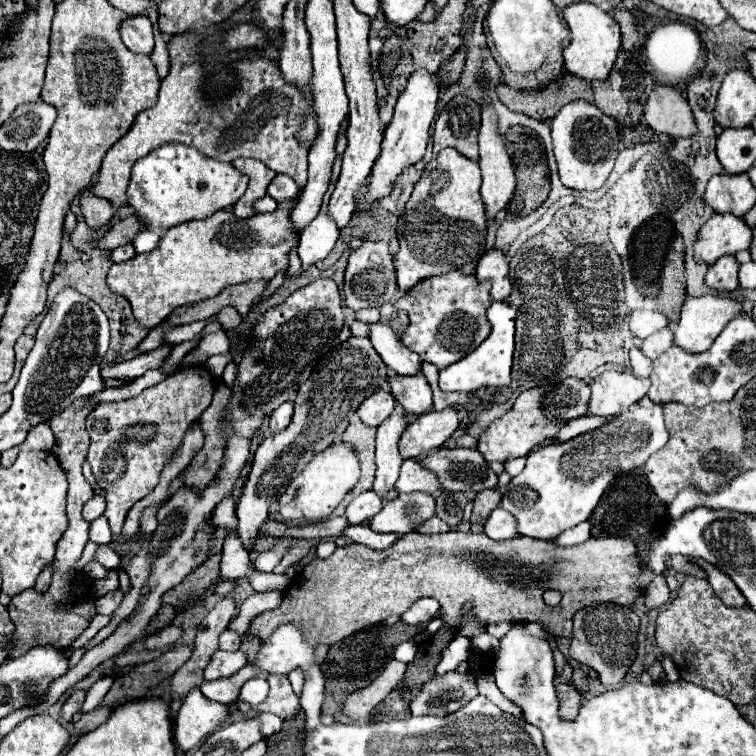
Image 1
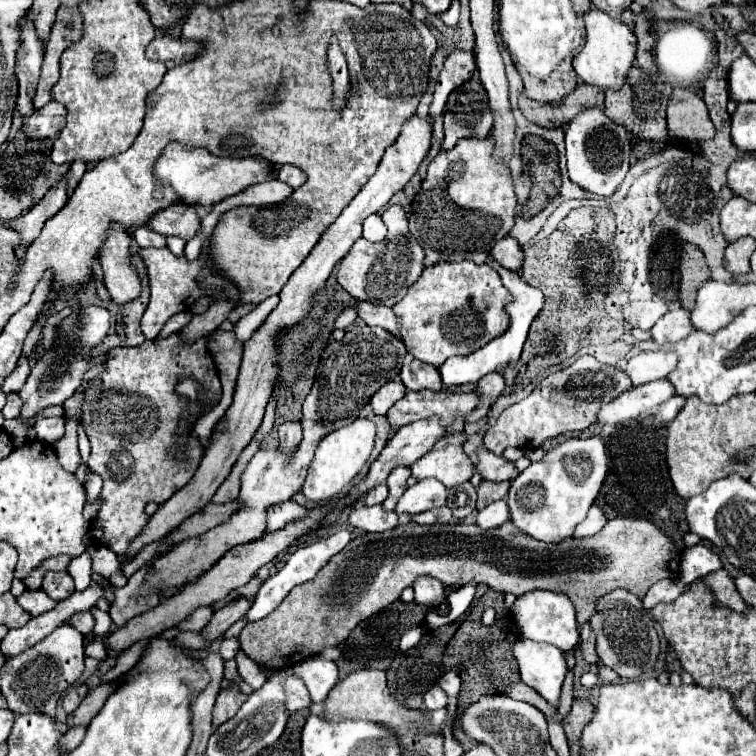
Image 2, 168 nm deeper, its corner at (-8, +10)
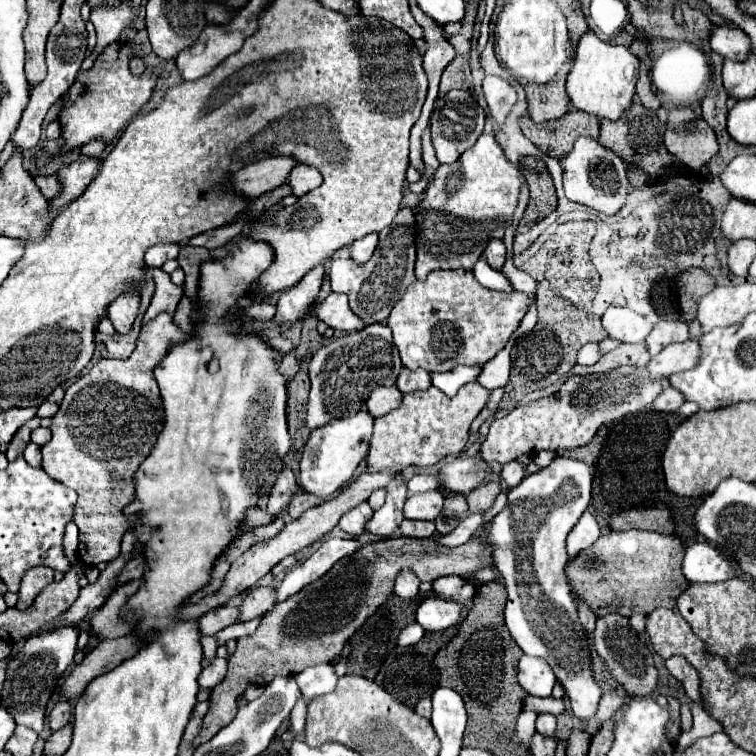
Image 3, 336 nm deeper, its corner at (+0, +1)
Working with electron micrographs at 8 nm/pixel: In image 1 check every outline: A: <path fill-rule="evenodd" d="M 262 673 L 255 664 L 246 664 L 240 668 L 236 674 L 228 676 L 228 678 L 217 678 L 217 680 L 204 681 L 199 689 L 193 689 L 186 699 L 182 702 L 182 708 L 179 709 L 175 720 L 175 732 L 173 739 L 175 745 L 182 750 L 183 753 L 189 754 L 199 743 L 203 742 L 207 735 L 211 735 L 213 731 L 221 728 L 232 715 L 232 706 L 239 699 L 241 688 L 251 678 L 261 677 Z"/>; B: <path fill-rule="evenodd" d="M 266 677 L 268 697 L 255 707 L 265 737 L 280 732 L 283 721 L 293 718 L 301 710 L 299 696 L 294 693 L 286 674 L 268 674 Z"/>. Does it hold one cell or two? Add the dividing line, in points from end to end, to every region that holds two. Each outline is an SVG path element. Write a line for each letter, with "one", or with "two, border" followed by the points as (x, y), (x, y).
A: two, border (198, 689), (210, 699), (227, 704), (230, 707)
B: two, border (257, 713), (274, 713), (282, 721)

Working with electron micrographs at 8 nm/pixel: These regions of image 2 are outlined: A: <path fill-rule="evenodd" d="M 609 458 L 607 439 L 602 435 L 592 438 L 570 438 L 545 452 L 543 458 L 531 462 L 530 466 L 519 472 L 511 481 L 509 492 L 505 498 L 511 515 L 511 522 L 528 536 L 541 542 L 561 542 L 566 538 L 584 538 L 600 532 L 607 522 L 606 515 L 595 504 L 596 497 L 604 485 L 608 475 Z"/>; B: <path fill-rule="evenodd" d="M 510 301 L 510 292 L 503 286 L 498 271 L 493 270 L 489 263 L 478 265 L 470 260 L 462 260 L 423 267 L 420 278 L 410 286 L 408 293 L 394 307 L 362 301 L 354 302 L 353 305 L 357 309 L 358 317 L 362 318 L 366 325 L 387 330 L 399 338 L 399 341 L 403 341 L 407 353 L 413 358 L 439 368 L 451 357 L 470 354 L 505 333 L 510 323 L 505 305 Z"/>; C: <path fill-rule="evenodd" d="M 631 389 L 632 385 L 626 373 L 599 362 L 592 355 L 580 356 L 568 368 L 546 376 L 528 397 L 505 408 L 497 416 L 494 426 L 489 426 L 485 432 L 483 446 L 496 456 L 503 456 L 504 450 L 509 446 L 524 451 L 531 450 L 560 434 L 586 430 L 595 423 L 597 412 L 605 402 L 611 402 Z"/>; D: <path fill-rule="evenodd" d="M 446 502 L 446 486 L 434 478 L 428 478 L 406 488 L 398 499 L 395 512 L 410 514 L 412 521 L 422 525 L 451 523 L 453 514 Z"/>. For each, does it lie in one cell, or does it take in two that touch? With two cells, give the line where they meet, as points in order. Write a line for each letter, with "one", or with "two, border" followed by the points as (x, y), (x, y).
A: two, border (594, 502), (589, 507), (585, 516), (575, 526), (573, 536)
B: two, border (392, 307), (391, 309), (397, 319), (402, 340)
C: one
D: two, border (445, 505), (432, 507), (411, 515)

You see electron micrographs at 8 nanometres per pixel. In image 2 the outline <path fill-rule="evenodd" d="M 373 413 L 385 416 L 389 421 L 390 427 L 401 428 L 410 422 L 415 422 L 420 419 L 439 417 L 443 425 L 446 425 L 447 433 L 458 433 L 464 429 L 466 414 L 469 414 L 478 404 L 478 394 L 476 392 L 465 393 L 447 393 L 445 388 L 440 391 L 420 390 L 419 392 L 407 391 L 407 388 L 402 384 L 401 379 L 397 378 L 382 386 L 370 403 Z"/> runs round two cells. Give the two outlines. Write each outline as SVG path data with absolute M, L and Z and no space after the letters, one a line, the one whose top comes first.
M397 378L386 383L385 386L382 386L382 388L372 396L369 404L372 405L371 407L374 414L385 416L394 404L397 404L400 399L404 398L405 394L407 394L407 388L404 387L401 379Z
M445 388L440 391L420 390L419 392L407 391L404 398L400 399L397 404L387 413L387 421L390 427L401 428L410 422L420 419L439 417L443 425L446 425L447 433L458 433L464 429L466 414L469 414L478 404L478 394L476 392L465 393L447 393Z

